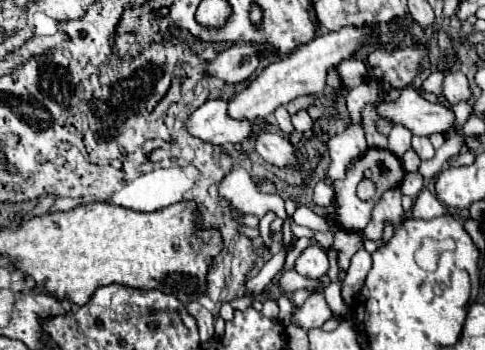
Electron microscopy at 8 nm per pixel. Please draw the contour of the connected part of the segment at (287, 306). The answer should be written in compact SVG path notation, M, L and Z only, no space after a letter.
M281 294L277 302L280 309L278 320L280 320L280 323L284 327L287 327L291 324L291 312L293 309L293 304L285 294Z

